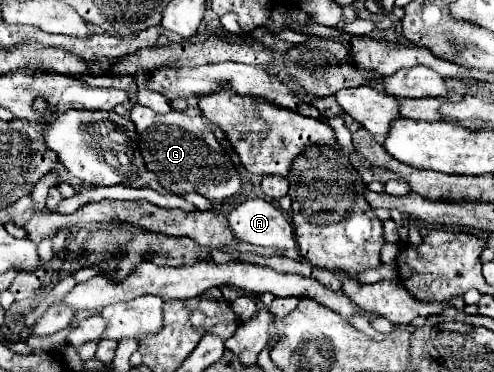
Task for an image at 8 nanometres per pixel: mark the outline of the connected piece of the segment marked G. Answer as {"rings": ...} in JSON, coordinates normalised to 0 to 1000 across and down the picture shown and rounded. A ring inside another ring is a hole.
{"rings":[[[271,280],[263,323],[275,333],[283,366],[283,409],[300,457],[316,462],[324,495],[348,516],[401,516],[421,538],[462,538],[486,516],[490,489],[470,425],[453,409],[449,387],[429,349],[417,344],[417,317],[389,317],[377,301],[312,306],[304,290]],[[474,457],[474,473],[470,473]]]}

